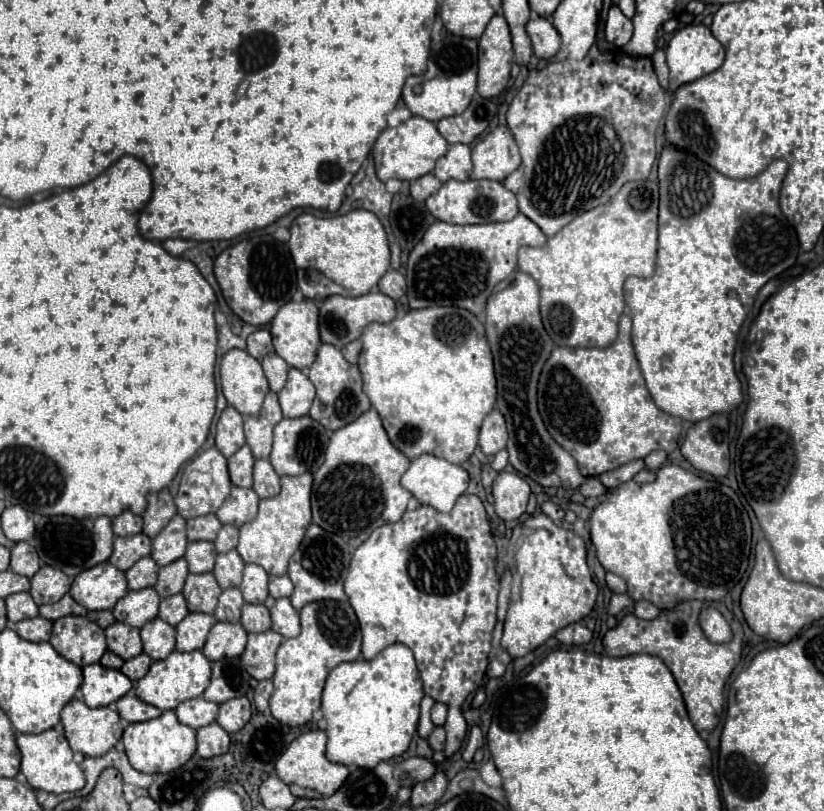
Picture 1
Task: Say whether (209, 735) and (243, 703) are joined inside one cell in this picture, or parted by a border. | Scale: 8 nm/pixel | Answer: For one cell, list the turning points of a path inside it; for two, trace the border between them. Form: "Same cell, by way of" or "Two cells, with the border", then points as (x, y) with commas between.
Two cells, with the border (216, 721), (231, 735)

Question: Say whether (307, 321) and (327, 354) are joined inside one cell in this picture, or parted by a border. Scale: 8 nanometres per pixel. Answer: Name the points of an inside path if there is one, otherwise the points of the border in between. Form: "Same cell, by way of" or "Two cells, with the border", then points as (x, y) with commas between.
Two cells, with the border (308, 371), (312, 367), (312, 364), (314, 364), (314, 362), (316, 361), (317, 351), (321, 343)

